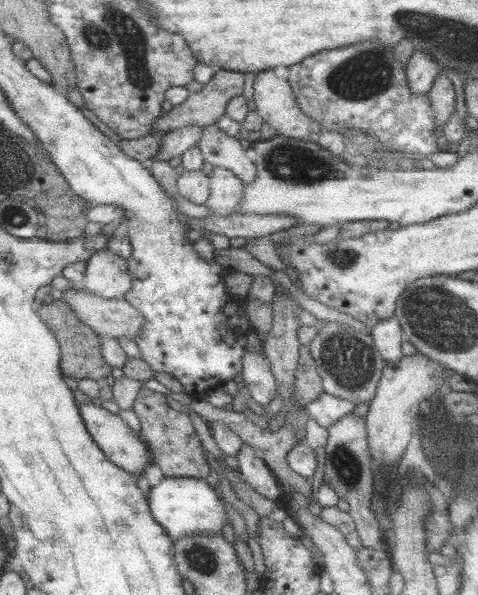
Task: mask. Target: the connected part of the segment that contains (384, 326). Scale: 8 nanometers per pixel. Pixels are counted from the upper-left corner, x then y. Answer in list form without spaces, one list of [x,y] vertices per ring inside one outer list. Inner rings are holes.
[[[394,317],[381,320],[370,329],[375,349],[385,362],[396,363],[402,358],[400,344],[404,337],[398,321]]]

